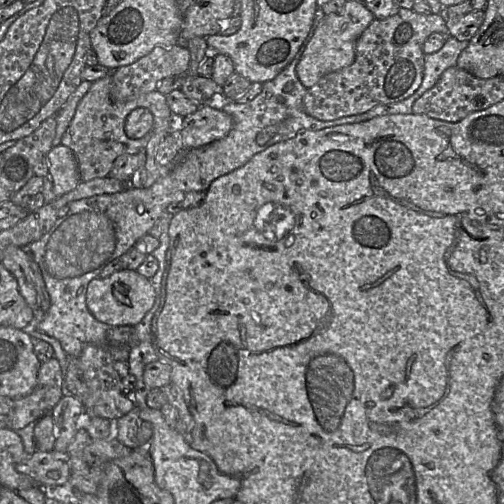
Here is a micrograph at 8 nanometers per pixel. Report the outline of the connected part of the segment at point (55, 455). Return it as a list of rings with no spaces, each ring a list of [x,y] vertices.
[[[55,450],[36,451],[18,466],[18,471],[29,475],[40,487],[62,486],[70,480],[67,454]]]

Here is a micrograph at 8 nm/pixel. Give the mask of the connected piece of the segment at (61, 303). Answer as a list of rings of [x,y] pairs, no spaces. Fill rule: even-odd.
[[[318,7],[312,28],[296,56],[274,79],[262,83],[262,91],[253,100],[247,103],[236,101],[221,103],[221,109],[233,119],[233,126],[228,135],[203,147],[187,151],[149,188],[128,186],[122,192],[72,201],[69,203],[68,213],[59,218],[38,241],[27,247],[29,254],[39,266],[51,304],[47,315],[41,322],[36,323],[36,327],[54,337],[69,357],[79,357],[83,348],[92,344],[108,351],[114,361],[128,361],[131,345],[111,344],[108,341],[111,326],[98,321],[89,311],[86,303],[88,285],[91,280],[100,277],[102,270],[111,261],[120,258],[134,247],[141,237],[149,233],[161,215],[171,211],[171,208],[181,202],[187,193],[206,191],[215,179],[244,166],[254,155],[278,142],[295,137],[299,132],[318,131],[385,115],[411,114],[413,104],[438,82],[446,69],[457,66],[461,52],[469,45],[469,41],[459,41],[448,36],[446,43],[438,52],[424,54],[422,83],[407,99],[390,105],[376,106],[362,114],[322,121],[308,115],[304,109],[303,98],[307,88],[297,77],[296,67],[324,16],[325,13]],[[286,83],[294,84],[292,92],[284,91]],[[271,125],[277,127],[277,133],[267,144],[259,145],[256,141],[257,135]]]

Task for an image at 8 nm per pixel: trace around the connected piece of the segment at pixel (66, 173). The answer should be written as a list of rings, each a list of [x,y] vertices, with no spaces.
[[[60,144],[53,147],[46,156],[49,165],[49,178],[53,181],[57,198],[74,190],[82,181],[78,162],[73,151]]]

